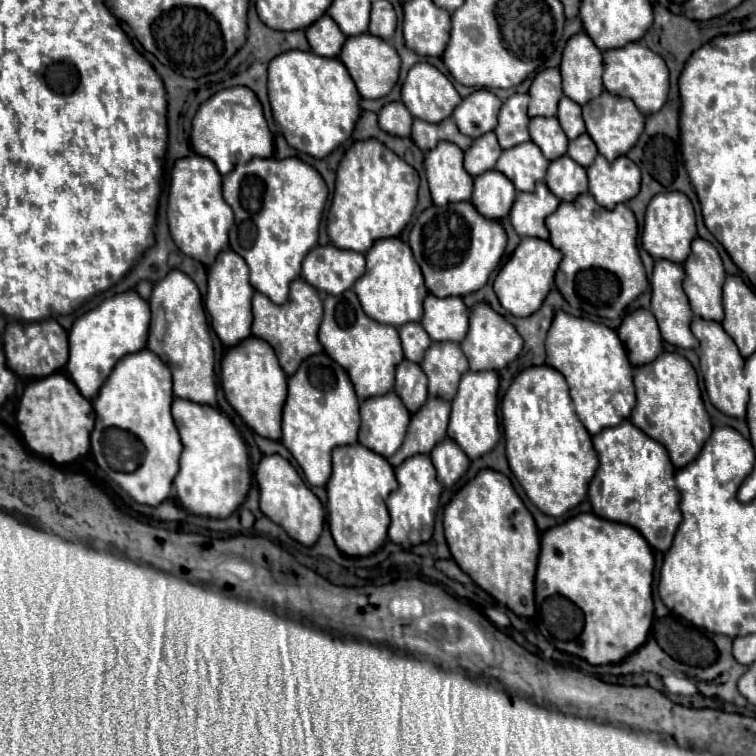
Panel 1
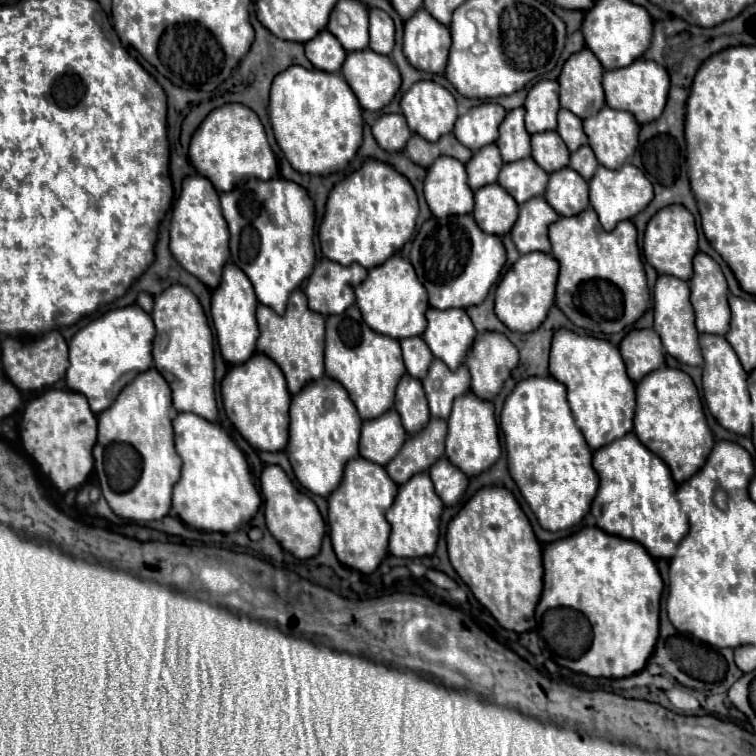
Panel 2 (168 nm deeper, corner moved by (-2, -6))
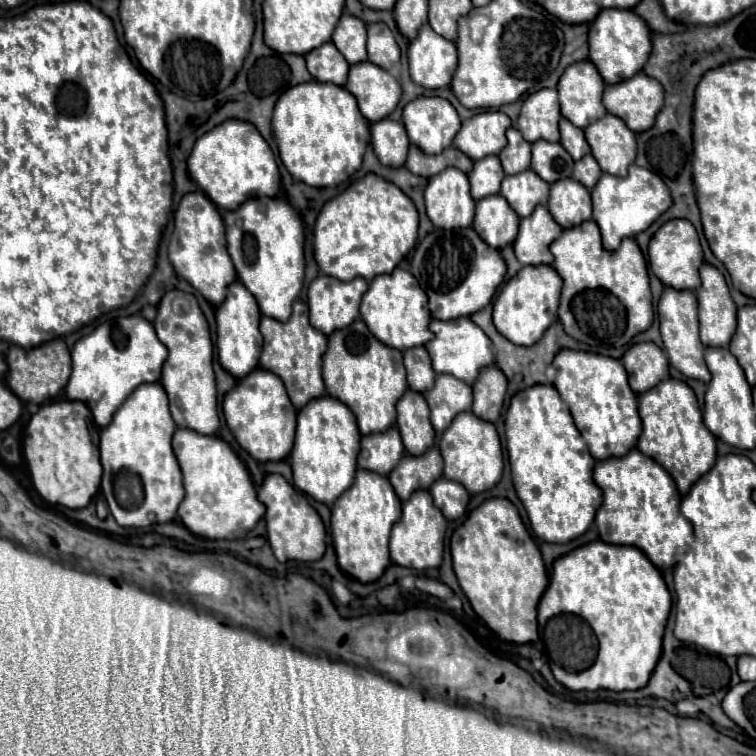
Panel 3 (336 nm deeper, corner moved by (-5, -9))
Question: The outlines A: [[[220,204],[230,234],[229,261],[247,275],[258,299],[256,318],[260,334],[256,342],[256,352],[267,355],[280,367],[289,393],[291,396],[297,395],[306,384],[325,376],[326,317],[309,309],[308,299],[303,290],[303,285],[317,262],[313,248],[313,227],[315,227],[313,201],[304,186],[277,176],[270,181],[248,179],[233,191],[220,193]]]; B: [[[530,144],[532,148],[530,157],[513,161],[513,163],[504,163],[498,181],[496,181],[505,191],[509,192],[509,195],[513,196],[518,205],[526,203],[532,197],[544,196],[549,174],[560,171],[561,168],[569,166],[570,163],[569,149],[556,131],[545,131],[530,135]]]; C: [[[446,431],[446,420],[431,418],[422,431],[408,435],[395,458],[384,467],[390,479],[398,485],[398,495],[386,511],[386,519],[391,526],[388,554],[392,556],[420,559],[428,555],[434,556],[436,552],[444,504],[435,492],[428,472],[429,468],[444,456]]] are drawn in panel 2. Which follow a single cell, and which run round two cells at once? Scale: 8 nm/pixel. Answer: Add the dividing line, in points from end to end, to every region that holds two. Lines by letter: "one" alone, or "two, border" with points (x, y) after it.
A: two, border (302, 289), (297, 287), (289, 295), (283, 314), (278, 314), (266, 304), (258, 304)
B: two, border (531, 156), (539, 166), (548, 174)
C: two, border (427, 472), (419, 471), (398, 486)

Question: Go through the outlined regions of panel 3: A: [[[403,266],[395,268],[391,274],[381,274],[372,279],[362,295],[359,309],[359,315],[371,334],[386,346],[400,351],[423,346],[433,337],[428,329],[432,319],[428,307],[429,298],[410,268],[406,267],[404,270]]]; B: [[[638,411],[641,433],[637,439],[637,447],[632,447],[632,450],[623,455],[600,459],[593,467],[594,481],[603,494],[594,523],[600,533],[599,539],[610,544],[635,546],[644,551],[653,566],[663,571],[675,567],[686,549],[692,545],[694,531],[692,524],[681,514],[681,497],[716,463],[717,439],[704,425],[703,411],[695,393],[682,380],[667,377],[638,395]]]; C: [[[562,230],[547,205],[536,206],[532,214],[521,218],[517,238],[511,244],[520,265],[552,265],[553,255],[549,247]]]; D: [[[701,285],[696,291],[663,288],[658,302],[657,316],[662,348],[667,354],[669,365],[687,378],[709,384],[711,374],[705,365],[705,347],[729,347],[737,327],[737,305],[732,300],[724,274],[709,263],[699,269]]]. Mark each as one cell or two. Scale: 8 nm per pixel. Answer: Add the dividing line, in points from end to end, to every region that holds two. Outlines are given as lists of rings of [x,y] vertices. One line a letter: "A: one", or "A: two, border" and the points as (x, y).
A: one
B: two, border (636, 448), (659, 463), (671, 476), (681, 496)
C: one
D: two, border (695, 291), (694, 295), (698, 310), (698, 336), (704, 347)

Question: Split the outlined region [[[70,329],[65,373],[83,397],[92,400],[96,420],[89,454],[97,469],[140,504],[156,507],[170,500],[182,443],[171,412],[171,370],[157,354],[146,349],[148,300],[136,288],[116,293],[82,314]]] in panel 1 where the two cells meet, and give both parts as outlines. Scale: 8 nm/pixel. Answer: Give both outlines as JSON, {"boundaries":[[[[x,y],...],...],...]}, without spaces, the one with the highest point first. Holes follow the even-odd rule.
{"boundaries":[[[[136,288],[104,299],[98,307],[82,314],[68,331],[69,356],[65,373],[79,388],[83,397],[92,400],[115,364],[129,353],[146,348],[150,329],[150,306]]],[[[143,348],[120,359],[99,388],[97,396],[92,399],[96,420],[90,434],[89,454],[93,455],[97,469],[134,501],[150,507],[156,507],[173,497],[173,483],[182,450],[180,435],[171,412],[173,398],[171,370],[157,354]]]]}

